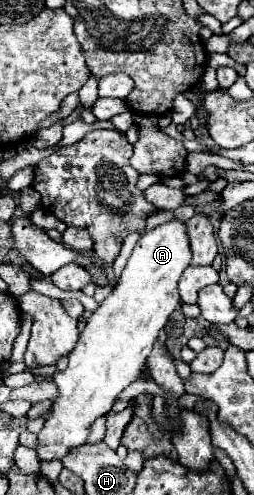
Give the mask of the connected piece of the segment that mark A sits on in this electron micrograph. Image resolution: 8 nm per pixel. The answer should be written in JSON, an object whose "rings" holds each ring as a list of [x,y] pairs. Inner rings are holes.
{"rings":[[[181,219],[167,221],[155,229],[149,229],[141,235],[137,241],[117,285],[111,297],[107,297],[99,309],[87,319],[85,331],[79,335],[79,341],[75,349],[69,353],[69,367],[65,371],[57,371],[53,375],[53,381],[59,387],[59,399],[53,403],[51,417],[45,421],[45,427],[39,433],[39,445],[37,445],[37,457],[39,459],[63,459],[71,447],[87,443],[89,425],[105,415],[111,405],[115,403],[117,395],[139,377],[141,367],[145,365],[149,353],[153,351],[153,345],[161,333],[161,329],[167,325],[171,313],[179,307],[181,297],[177,289],[177,281],[183,273],[183,269],[191,263],[191,247],[187,237],[187,225]]]}

